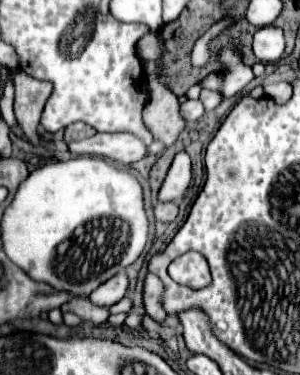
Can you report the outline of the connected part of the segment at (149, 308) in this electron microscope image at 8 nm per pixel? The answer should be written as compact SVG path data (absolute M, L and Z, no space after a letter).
M152 273L144 277L144 309L156 323L166 319L166 313L162 311L162 283Z

